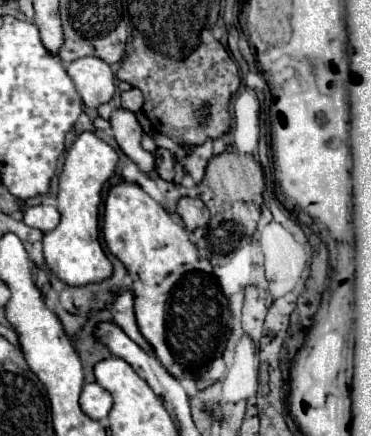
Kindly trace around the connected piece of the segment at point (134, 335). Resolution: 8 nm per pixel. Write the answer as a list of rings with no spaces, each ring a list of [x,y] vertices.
[[[124,293],[118,295],[110,307],[112,315],[114,315],[114,323],[134,341],[138,343],[144,351],[152,351],[152,345],[142,337],[142,333],[138,331],[136,325],[136,317],[134,317],[134,297],[132,293]]]

